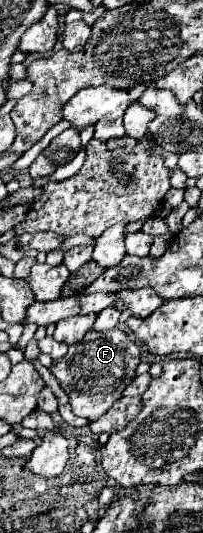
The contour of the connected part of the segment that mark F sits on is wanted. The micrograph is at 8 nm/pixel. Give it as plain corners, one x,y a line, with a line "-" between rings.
92,328
82,342
68,348
64,358
52,360
50,372
58,378
62,390
70,396
72,412
86,420
96,420
108,412
116,400
120,400
124,390
136,378
136,368
142,362
140,352
140,344
120,328
114,328
108,334
96,334

